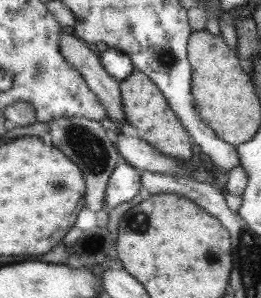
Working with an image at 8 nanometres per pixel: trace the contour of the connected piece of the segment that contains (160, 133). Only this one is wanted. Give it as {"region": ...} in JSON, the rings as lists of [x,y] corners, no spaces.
{"region":[[[134,69],[132,74],[121,83],[121,98],[124,102],[126,119],[138,130],[138,138],[148,142],[163,155],[168,155],[182,161],[189,161],[192,156],[192,140],[185,125],[177,116],[177,112],[162,94],[161,88],[148,75]]]}

